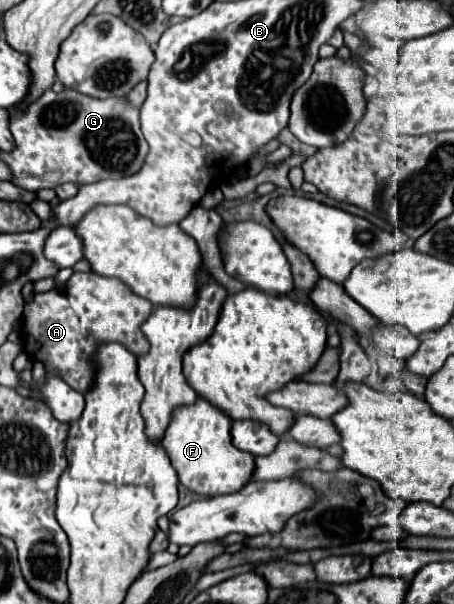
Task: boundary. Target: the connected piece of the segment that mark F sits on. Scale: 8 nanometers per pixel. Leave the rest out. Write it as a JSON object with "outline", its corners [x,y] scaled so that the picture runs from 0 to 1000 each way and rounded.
{"outline":[[[436,656],[427,669],[392,672],[379,682],[379,695],[361,719],[361,742],[392,781],[396,798],[449,821],[485,821],[529,811],[559,778],[559,755],[524,745],[507,722],[511,695],[480,672],[463,669],[454,659]]]}

